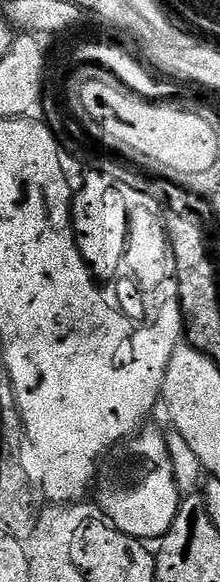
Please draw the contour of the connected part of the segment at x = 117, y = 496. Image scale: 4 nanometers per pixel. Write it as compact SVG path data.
M146 428L141 431L140 436L135 437L129 443L130 446L130 466L138 470L127 482L106 482L98 490L98 506L103 510L105 521L115 526L120 532L139 540L161 540L170 533L172 520L176 520L178 506L184 497L183 491L178 489L178 484L174 480L174 465L168 452L166 434L163 431L150 430Z

